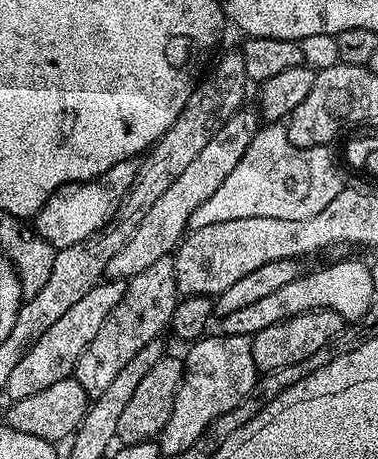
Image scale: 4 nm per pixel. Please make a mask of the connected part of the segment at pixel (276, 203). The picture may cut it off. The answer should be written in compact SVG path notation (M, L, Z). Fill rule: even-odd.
M271 122L255 133L249 150L237 162L233 174L221 182L221 187L191 215L191 228L213 226L213 222L233 222L233 218L313 218L325 210L345 187L339 164L326 144L312 148L293 146L286 127Z

